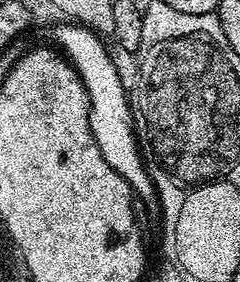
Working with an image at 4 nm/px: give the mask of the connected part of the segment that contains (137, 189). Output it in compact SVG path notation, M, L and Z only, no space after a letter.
M61 22L56 25L50 36L58 42L59 49L67 56L68 60L78 71L83 86L88 94L88 107L90 108L90 126L95 142L106 159L106 164L118 172L138 199L139 205L145 208L145 227L159 229L163 225L163 210L161 208L160 194L156 185L148 174L147 166L140 153L138 139L135 133L134 112L130 110L128 98L124 90L122 78L111 56L108 54L103 39L75 22Z

